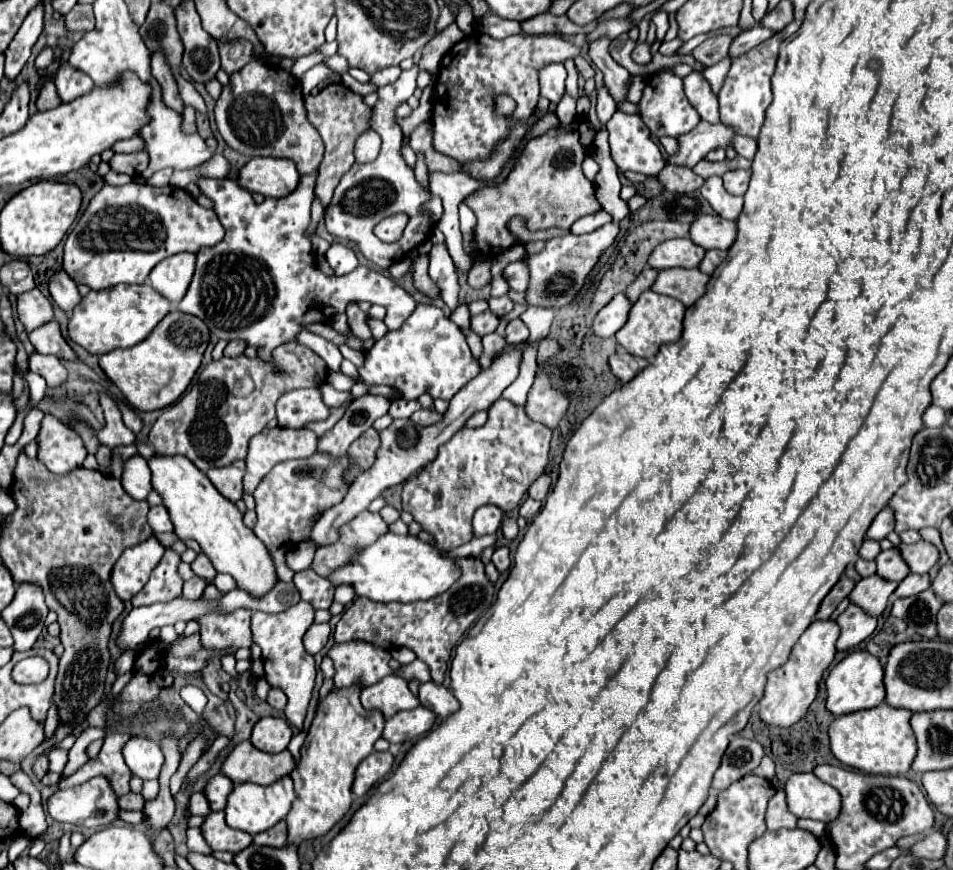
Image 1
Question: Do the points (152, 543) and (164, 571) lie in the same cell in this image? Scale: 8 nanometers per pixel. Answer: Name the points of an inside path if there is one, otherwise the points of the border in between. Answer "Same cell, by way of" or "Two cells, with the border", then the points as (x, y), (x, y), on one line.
Two cells, with the border (131, 601), (142, 591), (154, 567), (162, 560), (167, 548)

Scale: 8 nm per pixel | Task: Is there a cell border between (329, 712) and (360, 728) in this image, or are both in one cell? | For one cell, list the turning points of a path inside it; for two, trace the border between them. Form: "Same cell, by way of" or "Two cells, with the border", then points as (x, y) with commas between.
Same cell, by way of (343, 729)

